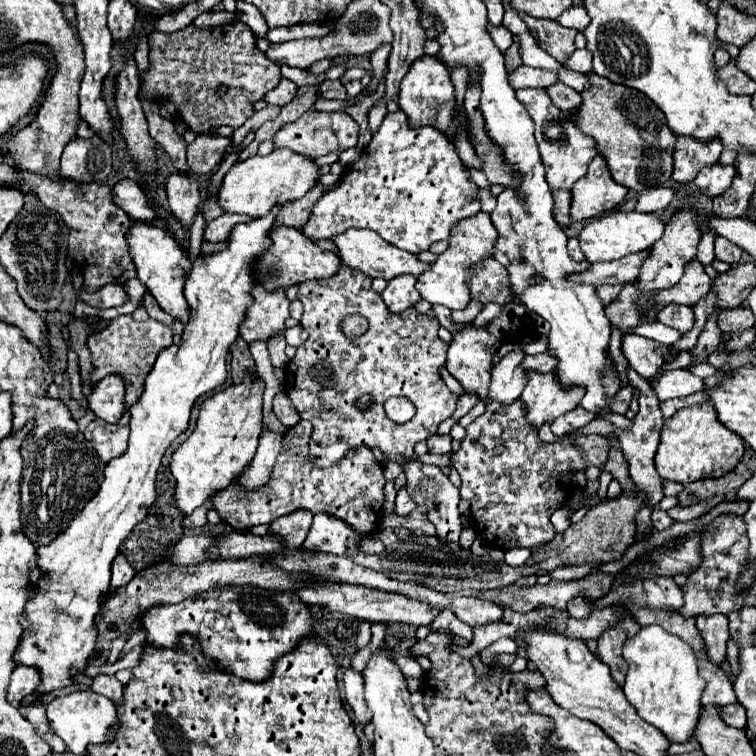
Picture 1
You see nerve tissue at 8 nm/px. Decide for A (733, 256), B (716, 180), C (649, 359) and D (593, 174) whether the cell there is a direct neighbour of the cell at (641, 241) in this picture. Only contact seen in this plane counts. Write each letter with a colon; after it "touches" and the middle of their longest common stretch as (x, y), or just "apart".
A: apart
B: apart
C: apart
D: touches (601, 215)

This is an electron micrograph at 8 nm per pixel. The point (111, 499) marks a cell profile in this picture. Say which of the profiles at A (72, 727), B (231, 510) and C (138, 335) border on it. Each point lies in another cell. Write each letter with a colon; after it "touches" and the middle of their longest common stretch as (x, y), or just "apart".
A: touches (53, 729)
B: apart
C: touches (147, 375)

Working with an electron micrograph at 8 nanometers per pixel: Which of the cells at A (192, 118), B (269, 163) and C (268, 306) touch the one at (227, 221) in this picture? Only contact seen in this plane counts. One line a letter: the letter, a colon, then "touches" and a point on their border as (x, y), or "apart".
A: apart
B: touches (238, 213)
C: apart

